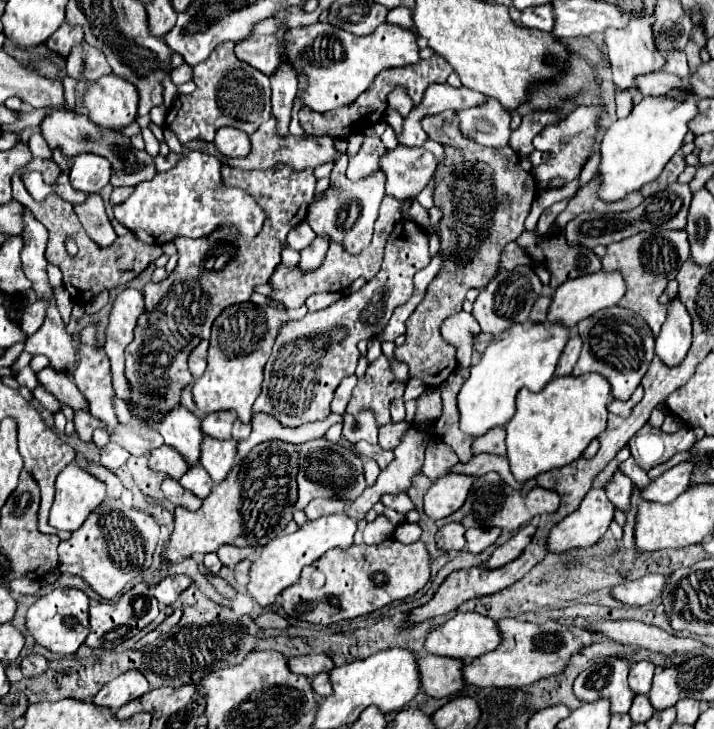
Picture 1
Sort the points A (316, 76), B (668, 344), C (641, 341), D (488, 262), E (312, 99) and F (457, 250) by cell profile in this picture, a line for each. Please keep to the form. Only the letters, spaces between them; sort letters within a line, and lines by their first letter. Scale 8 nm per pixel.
A E
B
C
D F

